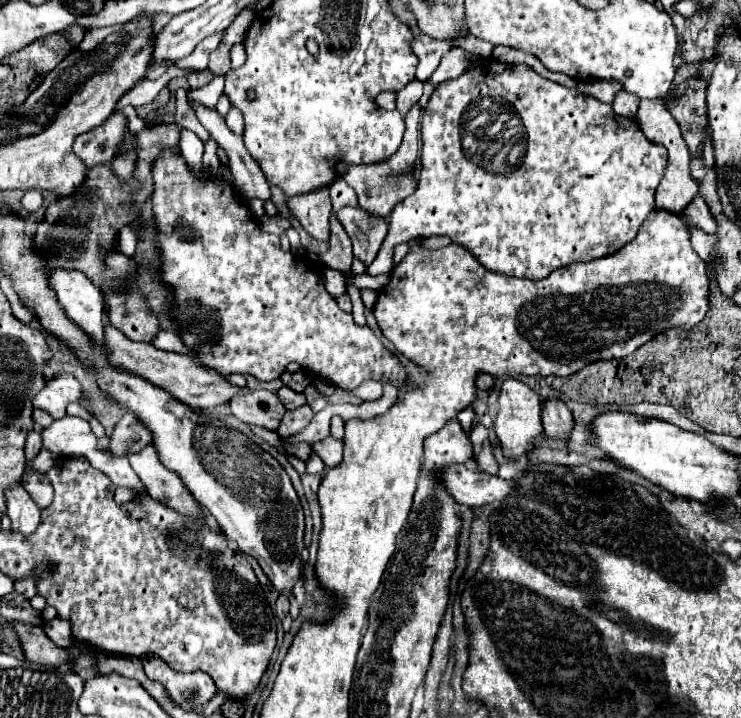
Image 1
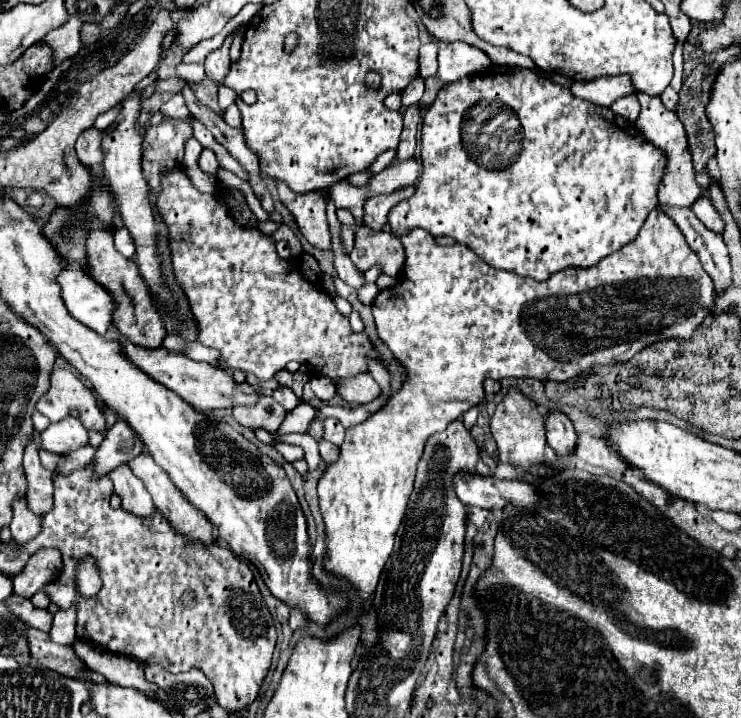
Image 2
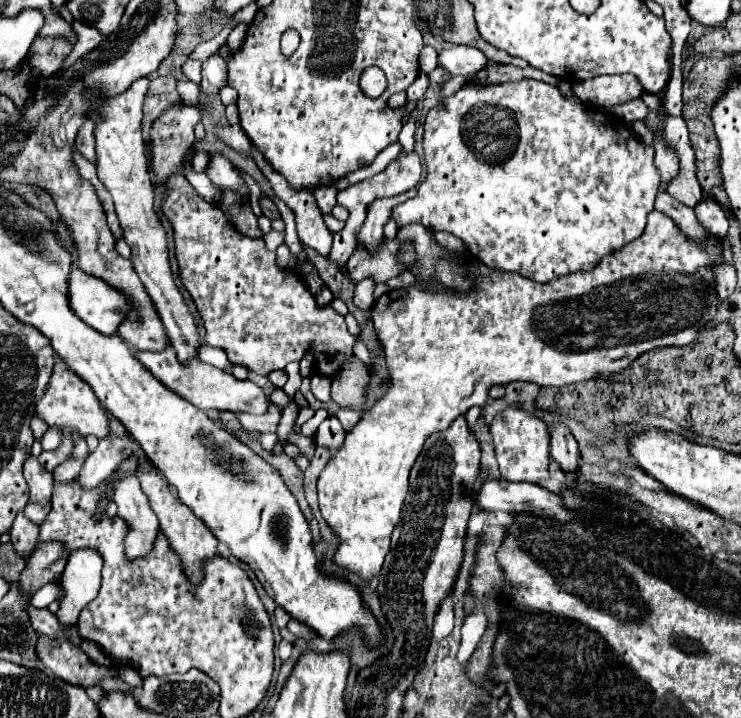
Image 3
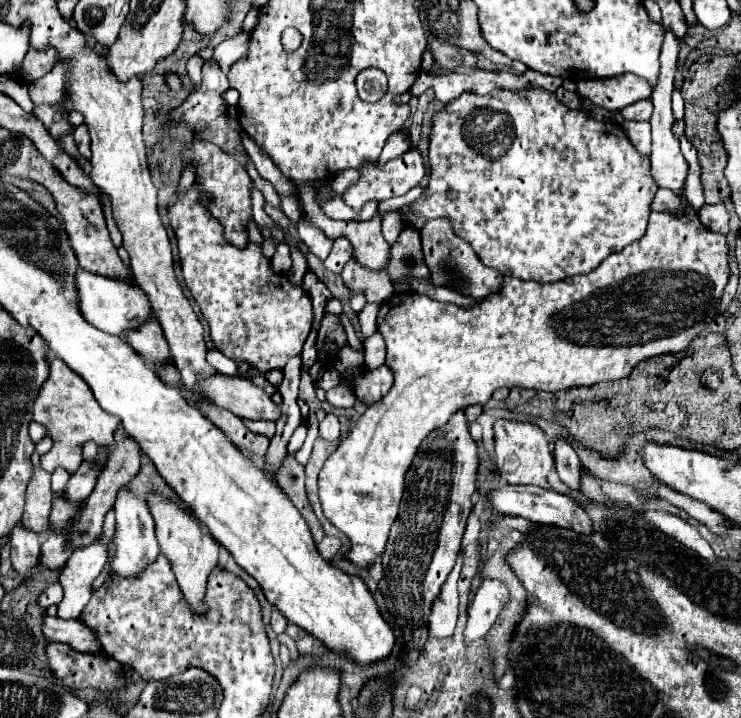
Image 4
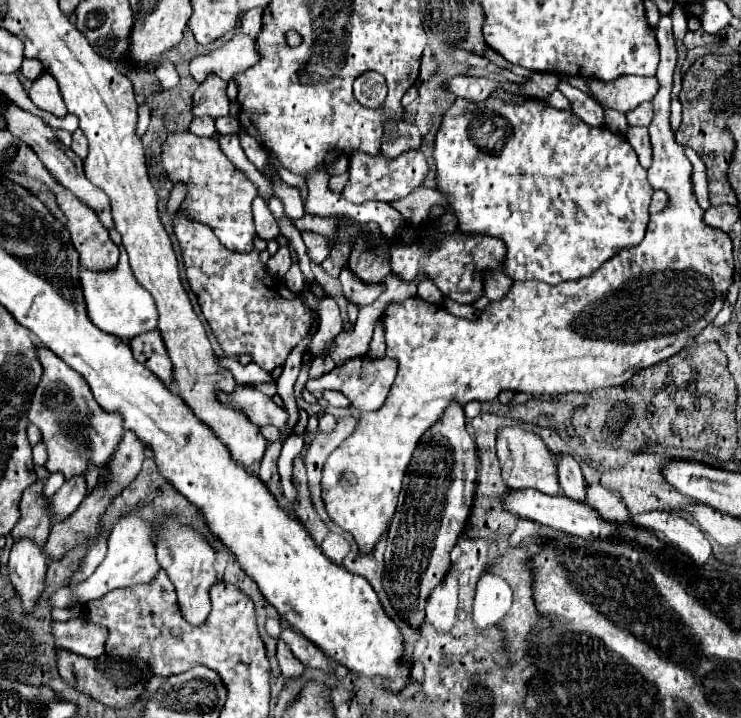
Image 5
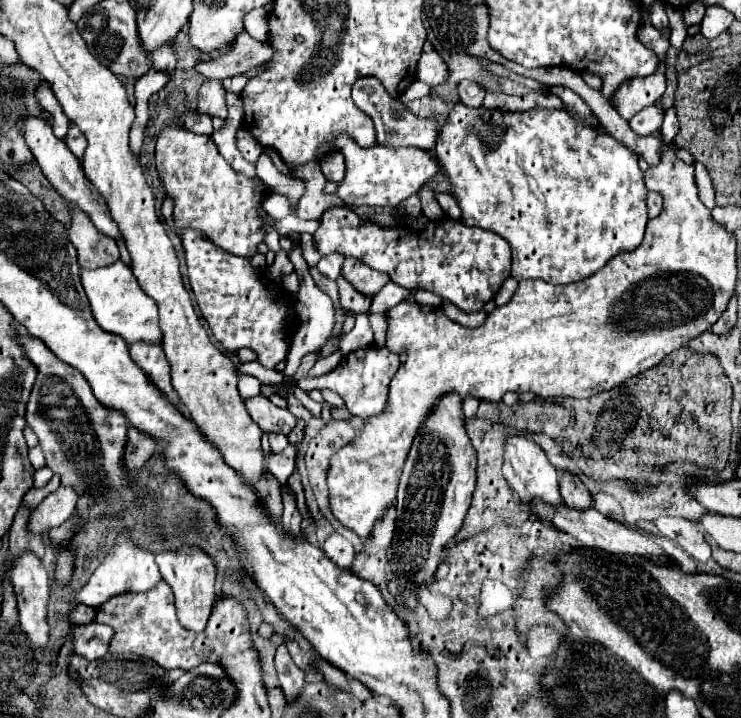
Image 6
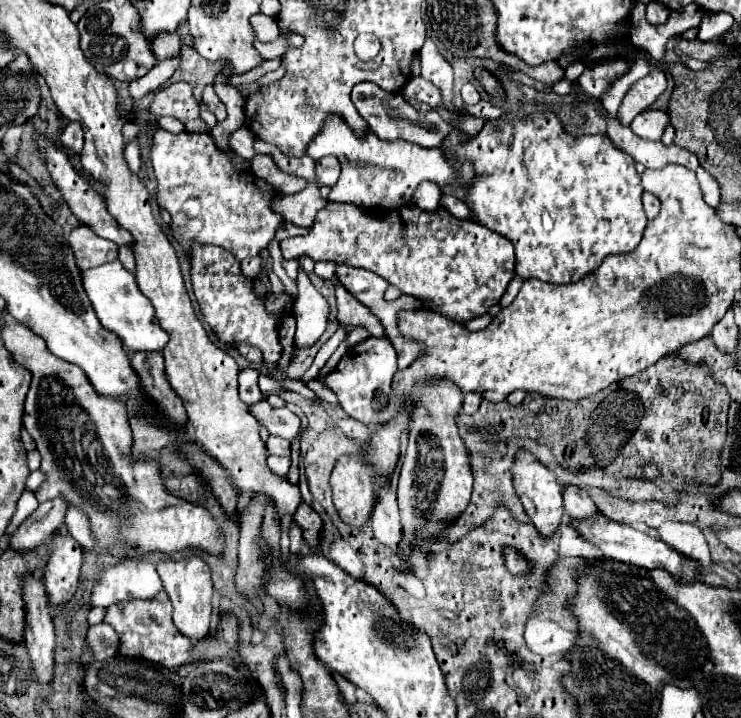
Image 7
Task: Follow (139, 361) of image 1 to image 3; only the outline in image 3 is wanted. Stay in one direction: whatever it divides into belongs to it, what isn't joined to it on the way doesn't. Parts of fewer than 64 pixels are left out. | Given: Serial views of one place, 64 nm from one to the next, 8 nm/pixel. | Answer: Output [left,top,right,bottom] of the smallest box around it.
[134,346,270,414]

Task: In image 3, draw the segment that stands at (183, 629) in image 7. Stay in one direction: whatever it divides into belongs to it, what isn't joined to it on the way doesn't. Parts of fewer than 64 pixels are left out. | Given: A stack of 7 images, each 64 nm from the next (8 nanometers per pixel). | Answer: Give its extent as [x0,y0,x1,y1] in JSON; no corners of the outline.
[136,460,218,588]

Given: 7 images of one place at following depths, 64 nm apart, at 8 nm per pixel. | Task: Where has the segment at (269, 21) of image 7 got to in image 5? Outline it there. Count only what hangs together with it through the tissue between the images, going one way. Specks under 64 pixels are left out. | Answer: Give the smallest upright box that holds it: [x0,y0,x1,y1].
[240,8,264,38]

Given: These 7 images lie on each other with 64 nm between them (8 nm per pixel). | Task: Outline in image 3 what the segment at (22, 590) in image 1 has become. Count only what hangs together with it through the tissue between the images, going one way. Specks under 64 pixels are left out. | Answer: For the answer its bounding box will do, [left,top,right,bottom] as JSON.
[20,542,68,592]

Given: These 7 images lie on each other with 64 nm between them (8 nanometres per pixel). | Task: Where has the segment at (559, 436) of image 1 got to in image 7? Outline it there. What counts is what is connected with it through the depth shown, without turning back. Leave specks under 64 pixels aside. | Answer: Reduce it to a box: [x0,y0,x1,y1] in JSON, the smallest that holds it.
[562,486,598,520]

